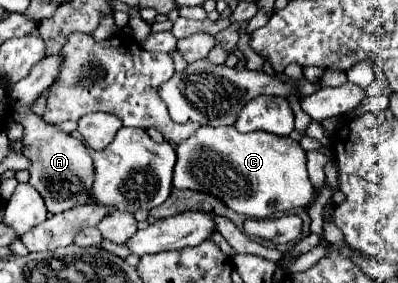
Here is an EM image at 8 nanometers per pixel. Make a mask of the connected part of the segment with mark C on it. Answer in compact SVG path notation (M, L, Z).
M201 127L193 137L177 145L177 165L173 171L175 189L205 191L241 215L267 219L273 213L283 213L297 207L307 207L315 199L315 187L307 173L307 153L291 137L277 137L271 133L253 131L249 135L237 133L235 127Z

